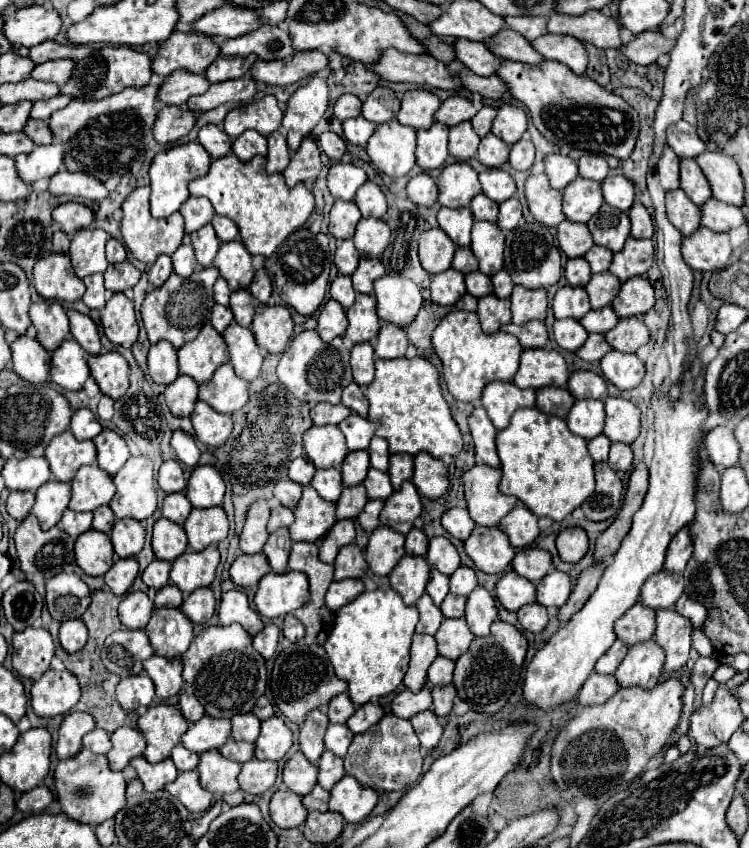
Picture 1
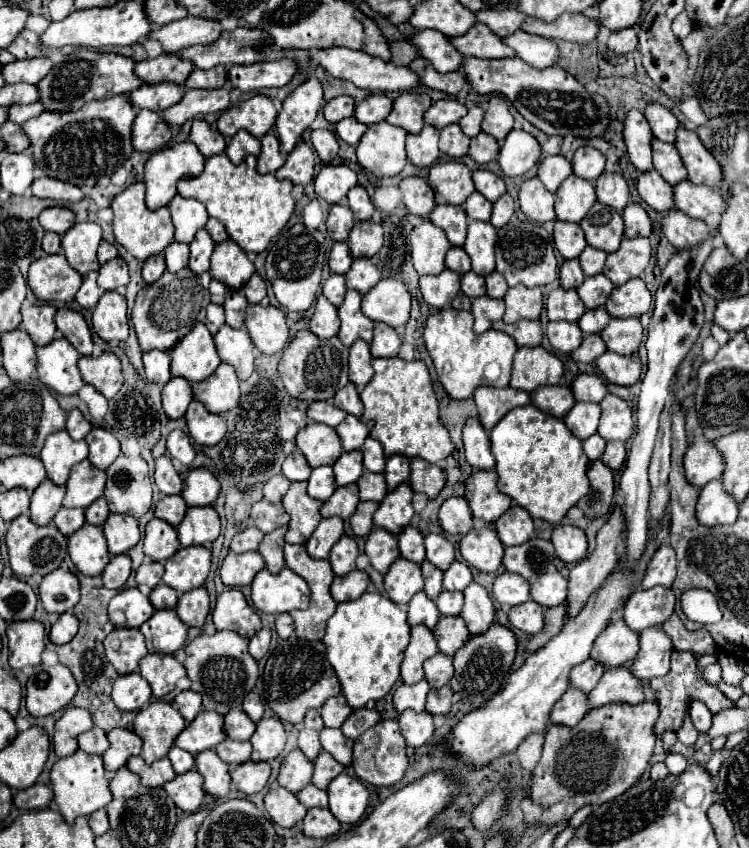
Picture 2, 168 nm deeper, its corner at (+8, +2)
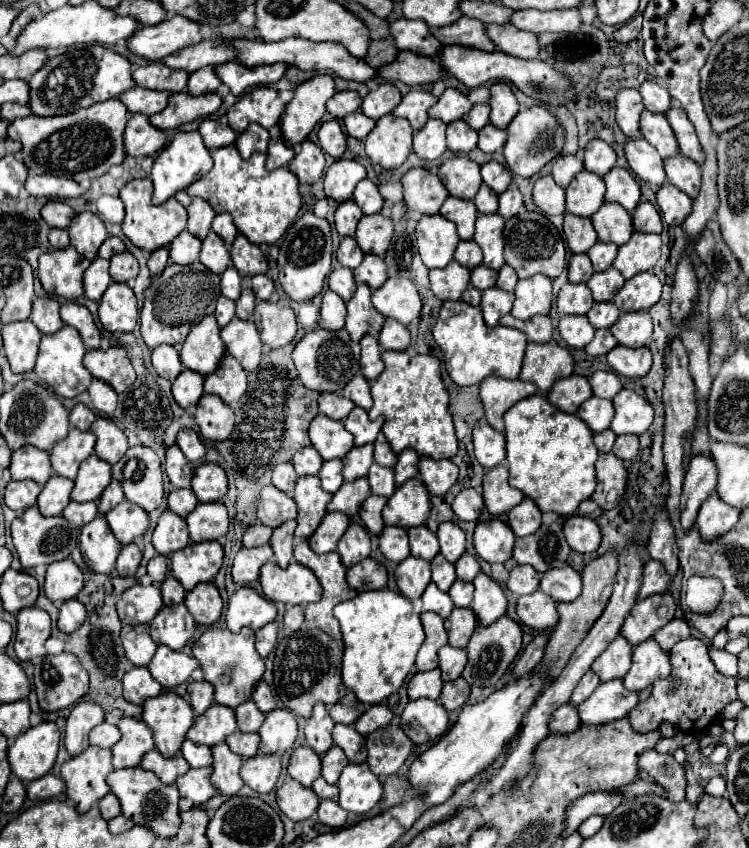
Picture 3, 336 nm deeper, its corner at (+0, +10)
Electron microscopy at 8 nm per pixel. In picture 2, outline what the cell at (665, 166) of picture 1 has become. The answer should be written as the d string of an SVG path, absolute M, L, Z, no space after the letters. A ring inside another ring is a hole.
M630 110L626 114L622 134L630 162L638 170L652 170L652 130L640 110Z

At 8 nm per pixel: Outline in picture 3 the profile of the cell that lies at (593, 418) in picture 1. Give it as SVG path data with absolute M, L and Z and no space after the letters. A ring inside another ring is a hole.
M592 396L580 406L578 416L588 424L588 428L592 432L602 432L602 430L606 430L610 426L612 416L614 416L614 408L612 408L610 400Z

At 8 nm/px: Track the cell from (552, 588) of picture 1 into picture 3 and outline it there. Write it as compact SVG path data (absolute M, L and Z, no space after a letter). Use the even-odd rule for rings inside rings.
M570 566L552 568L542 574L540 590L552 596L556 602L570 602L576 596L580 596L582 576Z

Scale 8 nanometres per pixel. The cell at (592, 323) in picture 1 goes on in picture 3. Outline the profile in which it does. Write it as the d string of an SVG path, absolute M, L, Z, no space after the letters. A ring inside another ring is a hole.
M596 302L592 310L588 310L586 314L586 318L596 330L610 328L618 320L618 316L620 316L620 310L612 302Z

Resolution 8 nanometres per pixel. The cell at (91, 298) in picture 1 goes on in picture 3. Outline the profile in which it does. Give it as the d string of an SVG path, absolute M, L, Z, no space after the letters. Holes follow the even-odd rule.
M94 258L90 268L86 270L84 274L84 294L98 302L102 298L102 294L106 292L106 288L110 286L110 274L108 274L108 260L102 260L102 258Z

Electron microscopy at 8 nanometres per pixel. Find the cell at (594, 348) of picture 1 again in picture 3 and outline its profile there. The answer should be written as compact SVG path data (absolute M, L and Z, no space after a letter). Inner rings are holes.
M596 330L596 336L594 340L584 348L590 356L602 356L602 354L608 354L614 346L616 346L616 338L612 336L610 330Z

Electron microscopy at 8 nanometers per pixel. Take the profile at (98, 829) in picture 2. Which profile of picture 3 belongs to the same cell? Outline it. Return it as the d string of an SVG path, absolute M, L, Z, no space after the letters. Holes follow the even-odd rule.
M112 792L106 794L106 796L98 802L98 808L100 808L104 820L112 820L112 818L116 818L116 816L120 814L120 802L116 800L116 796L114 796Z

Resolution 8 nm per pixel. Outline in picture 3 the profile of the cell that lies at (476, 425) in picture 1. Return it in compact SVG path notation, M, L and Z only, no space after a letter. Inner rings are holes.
M484 418L474 426L474 454L486 470L502 464L506 458L504 434L494 430Z

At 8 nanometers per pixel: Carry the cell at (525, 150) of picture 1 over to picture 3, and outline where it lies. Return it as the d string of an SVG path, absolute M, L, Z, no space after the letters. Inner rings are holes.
M540 106L520 110L516 114L516 118L510 122L510 126L506 128L506 132L508 132L508 140L504 144L506 164L512 172L516 172L518 176L524 176L524 178L534 176L544 164L554 160L554 156L558 156L558 152L562 148L562 130L560 130L558 122L554 120L554 116L550 112L546 112Z

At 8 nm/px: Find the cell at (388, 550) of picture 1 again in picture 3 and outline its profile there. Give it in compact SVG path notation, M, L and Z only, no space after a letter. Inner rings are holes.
M384 526L380 534L380 552L386 556L386 560L396 564L410 556L406 530L400 526Z

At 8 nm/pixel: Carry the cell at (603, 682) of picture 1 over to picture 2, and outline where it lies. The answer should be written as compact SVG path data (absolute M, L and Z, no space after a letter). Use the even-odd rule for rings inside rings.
M572 688L566 690L564 696L550 710L550 722L558 726L562 724L574 728L586 716L584 702L586 702L586 694L580 694L580 690L572 690Z

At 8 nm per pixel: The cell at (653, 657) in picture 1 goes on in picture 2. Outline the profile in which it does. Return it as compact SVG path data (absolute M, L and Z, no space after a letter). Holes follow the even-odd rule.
M608 670L602 674L598 686L588 694L588 710L606 704L640 704L644 700L642 684L628 674L628 670Z

